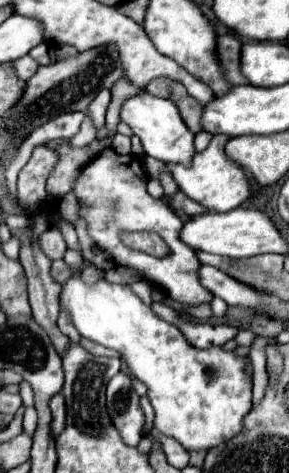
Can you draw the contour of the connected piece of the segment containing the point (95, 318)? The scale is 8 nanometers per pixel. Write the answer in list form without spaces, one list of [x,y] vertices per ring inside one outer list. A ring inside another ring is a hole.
[[[81,274],[71,276],[61,284],[59,304],[71,316],[77,332],[101,346],[117,350],[125,360],[129,372],[149,388],[149,400],[155,410],[155,428],[163,436],[175,438],[185,450],[209,450],[219,444],[225,444],[241,432],[243,418],[251,410],[251,380],[245,376],[247,358],[235,356],[235,352],[225,352],[223,348],[197,350],[193,348],[181,330],[169,322],[163,322],[149,306],[145,306],[129,286],[111,284],[105,278],[93,284],[87,284]]]

